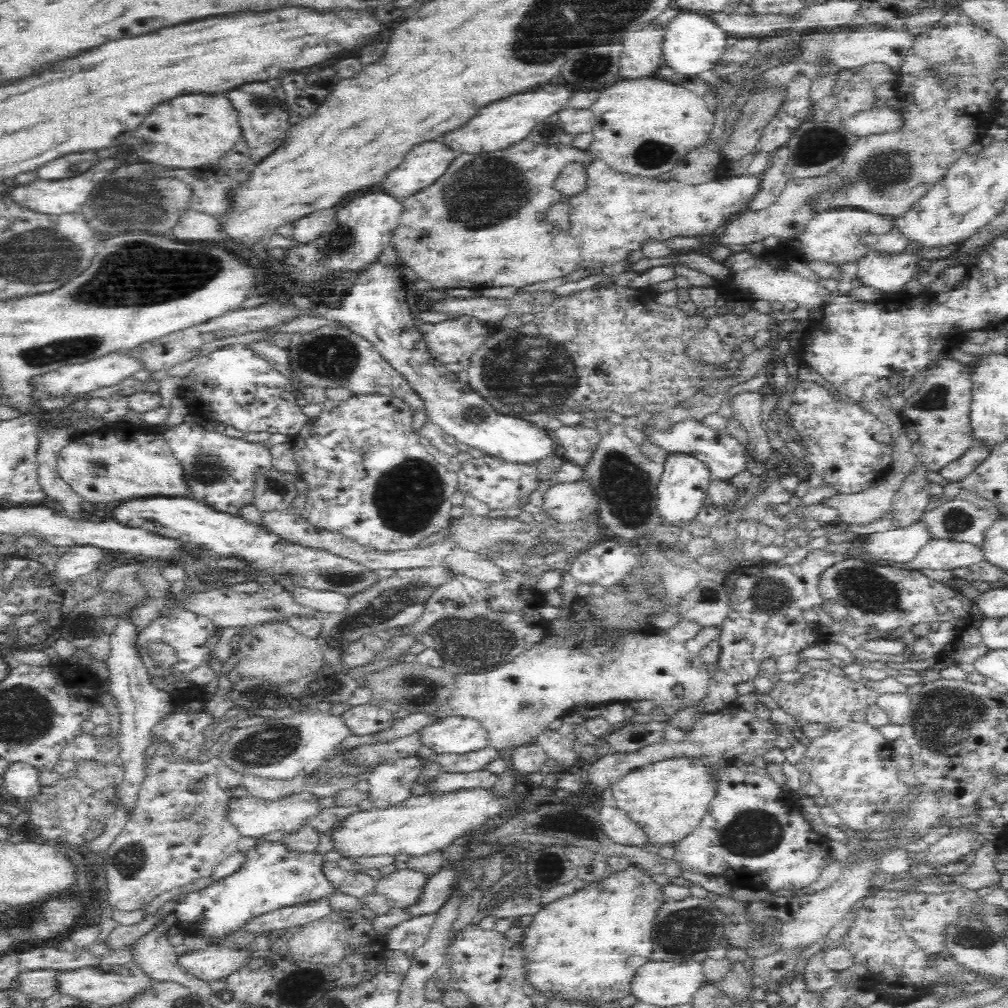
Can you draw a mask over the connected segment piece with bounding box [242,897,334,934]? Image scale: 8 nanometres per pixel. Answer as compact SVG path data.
M320 897L319 899L304 901L294 906L279 908L278 910L252 918L248 920L242 929L246 931L263 932L290 929L300 925L334 916L332 901L330 897Z

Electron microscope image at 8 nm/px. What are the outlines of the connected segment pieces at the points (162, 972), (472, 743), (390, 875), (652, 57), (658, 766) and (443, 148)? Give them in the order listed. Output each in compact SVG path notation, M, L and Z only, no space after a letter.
M169 920L156 924L154 930L144 934L129 949L129 959L134 960L145 974L157 982L172 982L193 989L200 997L210 999L218 990L217 986L199 980L186 967L180 965L178 955L168 943Z
M460 716L441 718L420 728L420 743L438 755L466 753L488 747L488 738L478 721Z
M408 867L400 870L389 869L377 874L376 892L384 895L399 908L414 906L424 894L429 875Z
M654 21L648 22L636 32L628 32L624 34L624 52L621 54L620 60L620 76L624 78L642 78L642 76L650 76L654 72L658 72L658 67L664 64L662 46L664 46L664 34L666 34L666 26L656 24Z
M678 756L635 768L610 786L613 805L623 810L650 838L649 848L672 845L695 830L718 794L718 759Z
M426 142L416 146L404 162L394 168L386 180L382 182L382 188L386 193L392 192L391 196L412 196L420 189L436 182L446 172L446 168L452 164L454 152L446 144L438 142Z

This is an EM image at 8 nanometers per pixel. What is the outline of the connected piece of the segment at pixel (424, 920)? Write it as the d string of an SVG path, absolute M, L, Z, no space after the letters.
M437 913L410 916L410 919L391 929L384 937L383 942L388 950L402 950L410 959L414 956L414 950L422 946L434 926Z

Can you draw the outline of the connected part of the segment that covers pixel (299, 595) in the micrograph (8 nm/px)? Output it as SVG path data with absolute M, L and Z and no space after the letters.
M281 587L280 589L292 593L296 601L308 608L316 609L322 614L346 611L350 606L350 599L345 594L330 592L329 590L307 590L307 588Z

